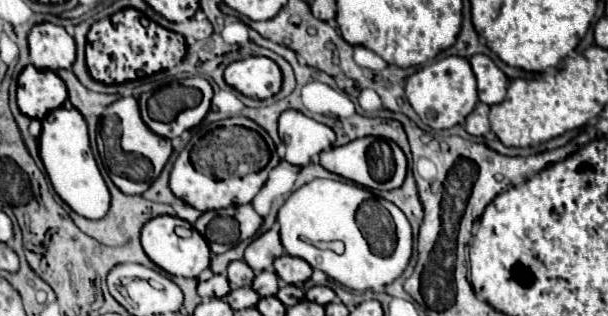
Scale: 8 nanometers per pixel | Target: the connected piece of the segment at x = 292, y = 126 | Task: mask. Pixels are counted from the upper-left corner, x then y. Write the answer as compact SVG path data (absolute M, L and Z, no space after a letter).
M284 110L278 120L280 138L286 144L284 160L296 166L306 166L314 154L330 148L334 130L304 116L298 110Z

